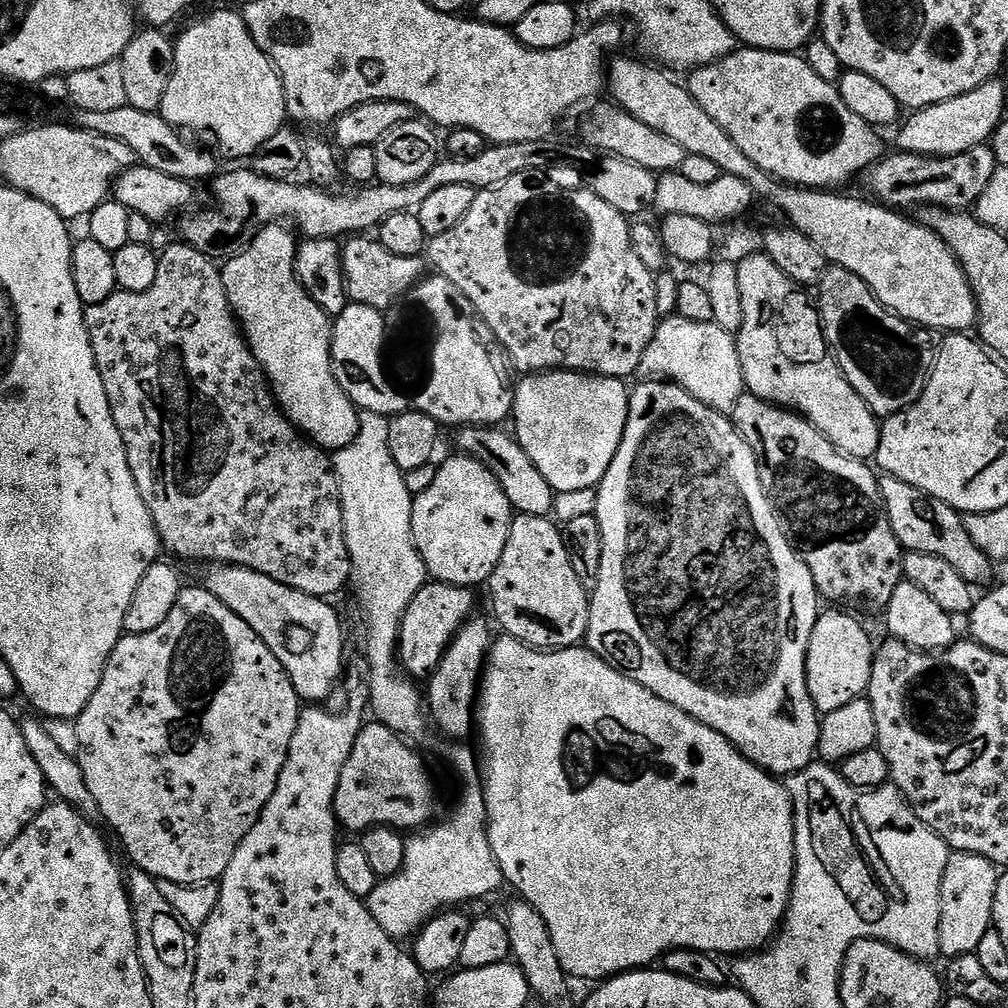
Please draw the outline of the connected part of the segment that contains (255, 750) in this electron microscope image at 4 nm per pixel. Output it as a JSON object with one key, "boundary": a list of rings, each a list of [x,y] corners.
{"boundary":[[[184,586],[181,587],[178,594],[178,602],[174,602],[174,610],[170,610],[170,618],[166,618],[166,622],[162,622],[162,626],[150,630],[150,634],[134,634],[133,636],[125,634],[114,646],[114,650],[104,667],[102,682],[98,682],[98,690],[94,690],[94,698],[90,698],[90,702],[82,710],[82,714],[74,721],[79,741],[80,769],[86,778],[86,786],[90,786],[90,794],[94,794],[94,802],[98,806],[102,820],[105,820],[116,831],[117,838],[124,843],[124,848],[128,851],[129,858],[133,860],[131,863],[135,867],[142,869],[146,874],[155,876],[157,881],[169,880],[175,884],[210,884],[219,881],[220,877],[226,874],[226,866],[230,866],[230,858],[234,858],[234,850],[238,850],[242,838],[246,838],[246,834],[250,834],[250,830],[254,826],[254,822],[258,822],[266,802],[270,802],[270,794],[274,794],[274,790],[278,786],[278,774],[282,774],[282,768],[289,756],[290,741],[294,738],[294,732],[297,730],[301,711],[302,701],[294,690],[293,683],[290,682],[282,662],[278,662],[278,658],[274,658],[270,646],[266,646],[266,642],[262,642],[262,638],[258,638],[258,634],[254,634],[254,630],[250,626],[246,626],[246,622],[242,622],[242,618],[238,618],[238,614],[234,614],[234,610],[230,610],[230,606],[226,606],[217,596],[210,594],[207,587],[188,588],[188,586]]]}

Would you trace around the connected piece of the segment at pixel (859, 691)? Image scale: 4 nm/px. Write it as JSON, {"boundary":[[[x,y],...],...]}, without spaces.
{"boundary":[[[821,611],[814,626],[814,634],[810,634],[810,646],[806,654],[806,686],[810,690],[810,698],[814,702],[817,713],[827,714],[839,710],[850,702],[861,699],[867,693],[872,677],[872,658],[874,643],[868,632],[848,612]]]}

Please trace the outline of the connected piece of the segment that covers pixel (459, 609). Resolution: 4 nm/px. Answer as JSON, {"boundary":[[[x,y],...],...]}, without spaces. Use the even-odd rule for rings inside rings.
{"boundary":[[[429,582],[406,606],[406,614],[400,623],[400,642],[398,645],[398,663],[409,677],[427,678],[444,657],[444,651],[453,638],[460,633],[460,627],[473,619],[477,593],[471,588]]]}

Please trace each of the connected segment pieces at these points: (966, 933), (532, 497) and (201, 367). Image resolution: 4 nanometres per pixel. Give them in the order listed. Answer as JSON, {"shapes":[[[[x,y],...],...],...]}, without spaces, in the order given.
{"shapes":[[[[952,852],[949,855],[940,887],[938,946],[941,957],[971,956],[978,950],[978,942],[993,927],[994,890],[999,877],[997,865],[978,854]]],[[[464,426],[459,429],[456,444],[461,453],[473,456],[482,461],[498,478],[502,490],[506,490],[506,498],[510,498],[513,509],[522,516],[548,516],[551,513],[554,493],[552,487],[542,478],[538,466],[530,462],[530,454],[522,450],[515,435],[508,436],[496,426]]],[[[187,242],[179,243],[172,244],[165,252],[159,253],[158,275],[150,290],[117,290],[113,296],[106,298],[106,302],[90,304],[84,309],[84,325],[90,338],[90,346],[94,350],[98,374],[102,378],[102,386],[106,390],[118,434],[122,434],[126,458],[130,462],[130,474],[134,474],[138,494],[142,494],[142,502],[146,502],[146,510],[150,510],[150,518],[160,535],[163,551],[167,555],[169,552],[170,555],[177,556],[172,557],[177,561],[205,560],[205,565],[208,566],[236,564],[239,568],[249,568],[258,574],[266,574],[266,578],[274,578],[274,582],[282,582],[302,594],[333,598],[344,587],[349,587],[352,579],[352,559],[346,546],[344,511],[340,505],[340,480],[336,476],[333,457],[293,426],[276,403],[276,397],[268,387],[268,380],[240,331],[236,315],[232,313],[217,261]]]]}

